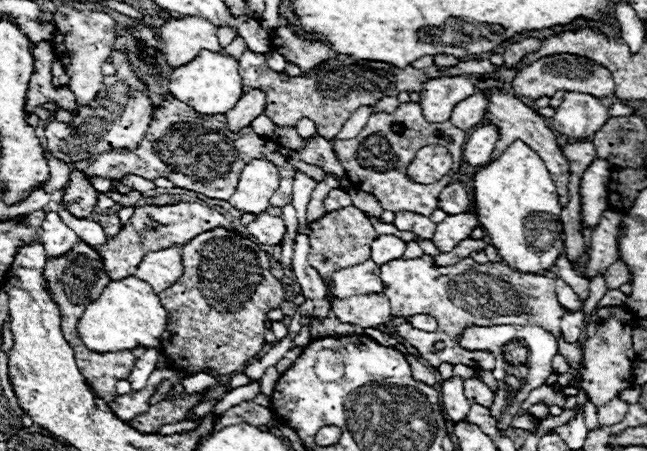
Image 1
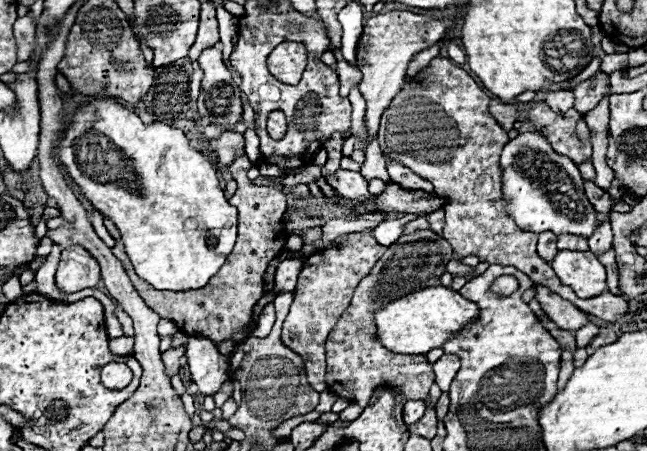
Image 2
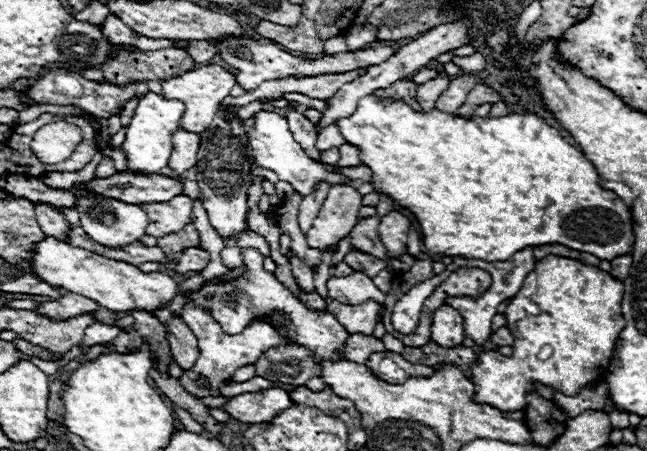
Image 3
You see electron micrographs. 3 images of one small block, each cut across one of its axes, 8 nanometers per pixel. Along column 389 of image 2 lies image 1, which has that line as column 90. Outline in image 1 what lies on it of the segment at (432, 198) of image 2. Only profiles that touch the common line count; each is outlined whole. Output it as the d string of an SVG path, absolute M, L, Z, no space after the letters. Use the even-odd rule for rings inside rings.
M72 170L68 188L62 196L62 204L66 210L76 218L90 218L94 206L96 206L98 194L94 186L86 180L86 176L80 170Z

